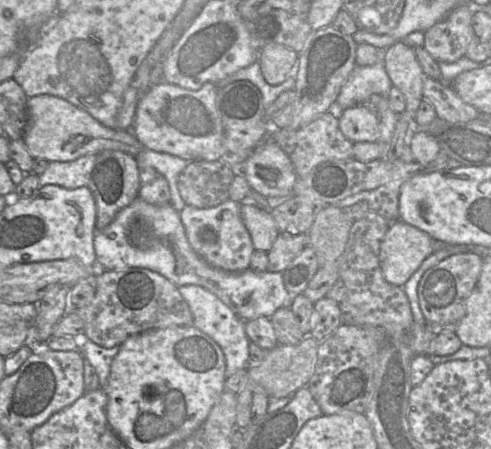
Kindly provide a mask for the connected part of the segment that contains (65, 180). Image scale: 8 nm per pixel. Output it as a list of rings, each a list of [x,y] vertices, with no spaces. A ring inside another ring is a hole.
[[[87,154],[68,162],[50,162],[43,174],[39,175],[39,185],[54,184],[66,189],[85,187],[95,162],[96,154]]]

